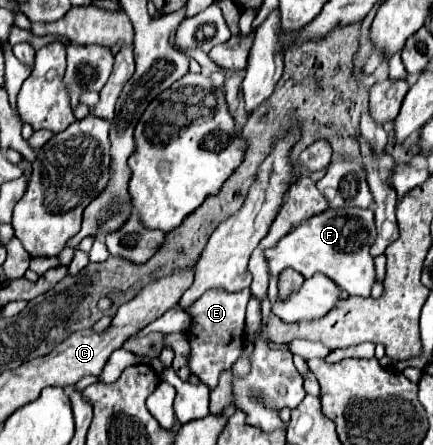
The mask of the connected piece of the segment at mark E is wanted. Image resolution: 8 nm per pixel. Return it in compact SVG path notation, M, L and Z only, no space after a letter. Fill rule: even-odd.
M250 288L240 292L226 290L206 290L194 306L188 306L184 312L190 316L188 342L190 342L190 374L194 374L210 390L218 386L218 378L224 370L232 370L234 362L242 356L244 350L243 316L250 298Z

